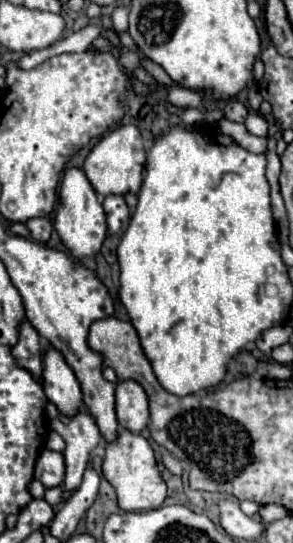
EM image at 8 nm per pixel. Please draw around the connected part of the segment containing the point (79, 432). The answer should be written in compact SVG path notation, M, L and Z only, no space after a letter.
M80 408L80 412L76 412L70 418L70 424L63 424L58 418L51 420L50 428L66 440L64 500L68 500L70 494L78 488L78 482L82 482L82 474L88 466L90 452L98 446L98 442L102 440L102 434L98 430L94 416L90 416L86 408Z

